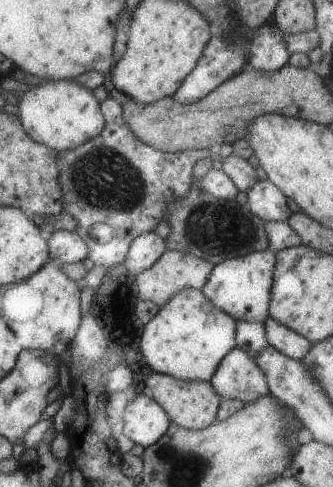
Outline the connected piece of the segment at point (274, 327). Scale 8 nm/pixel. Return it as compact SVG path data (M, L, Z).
M271 317L267 318L263 324L267 341L275 349L294 360L300 360L307 355L307 351L312 346L308 339Z

